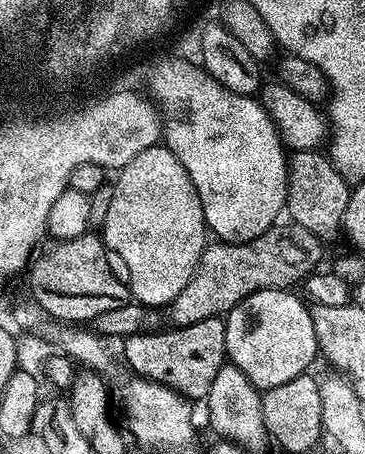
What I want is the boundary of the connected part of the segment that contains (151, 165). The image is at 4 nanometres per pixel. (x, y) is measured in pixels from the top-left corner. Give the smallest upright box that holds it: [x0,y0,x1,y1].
[102,144,206,308]

